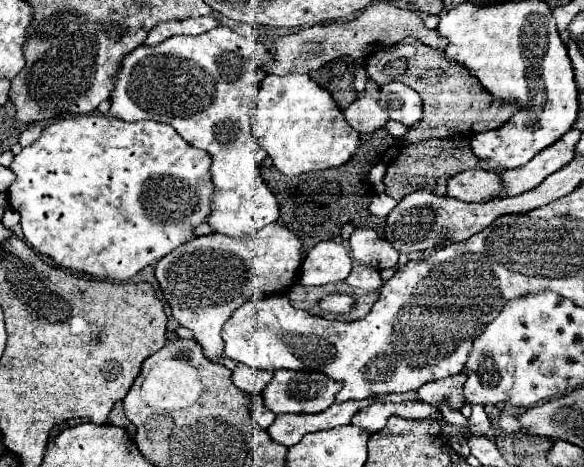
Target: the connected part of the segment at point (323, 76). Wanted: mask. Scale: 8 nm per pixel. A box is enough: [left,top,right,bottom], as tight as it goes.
[309,56,359,110]

